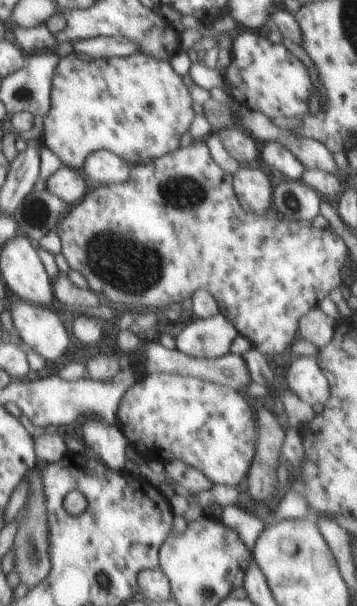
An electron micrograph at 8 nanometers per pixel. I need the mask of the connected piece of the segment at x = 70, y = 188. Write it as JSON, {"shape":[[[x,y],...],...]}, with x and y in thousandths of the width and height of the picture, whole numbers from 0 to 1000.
{"shape":[[[174,274],[126,295],[126,315],[148,318],[188,338],[193,335],[204,338],[218,337],[235,327],[244,302],[232,295],[230,282]]]}

